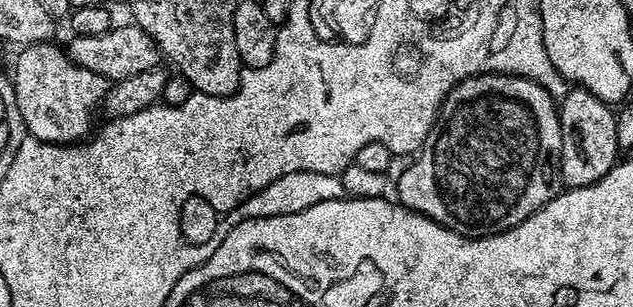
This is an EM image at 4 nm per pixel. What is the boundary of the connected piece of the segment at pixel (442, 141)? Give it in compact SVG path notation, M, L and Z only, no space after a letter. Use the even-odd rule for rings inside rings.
M472 75L447 93L414 163L397 179L396 198L402 207L426 215L468 239L498 235L527 221L549 200L557 198L562 149L559 107L543 85L518 75Z

